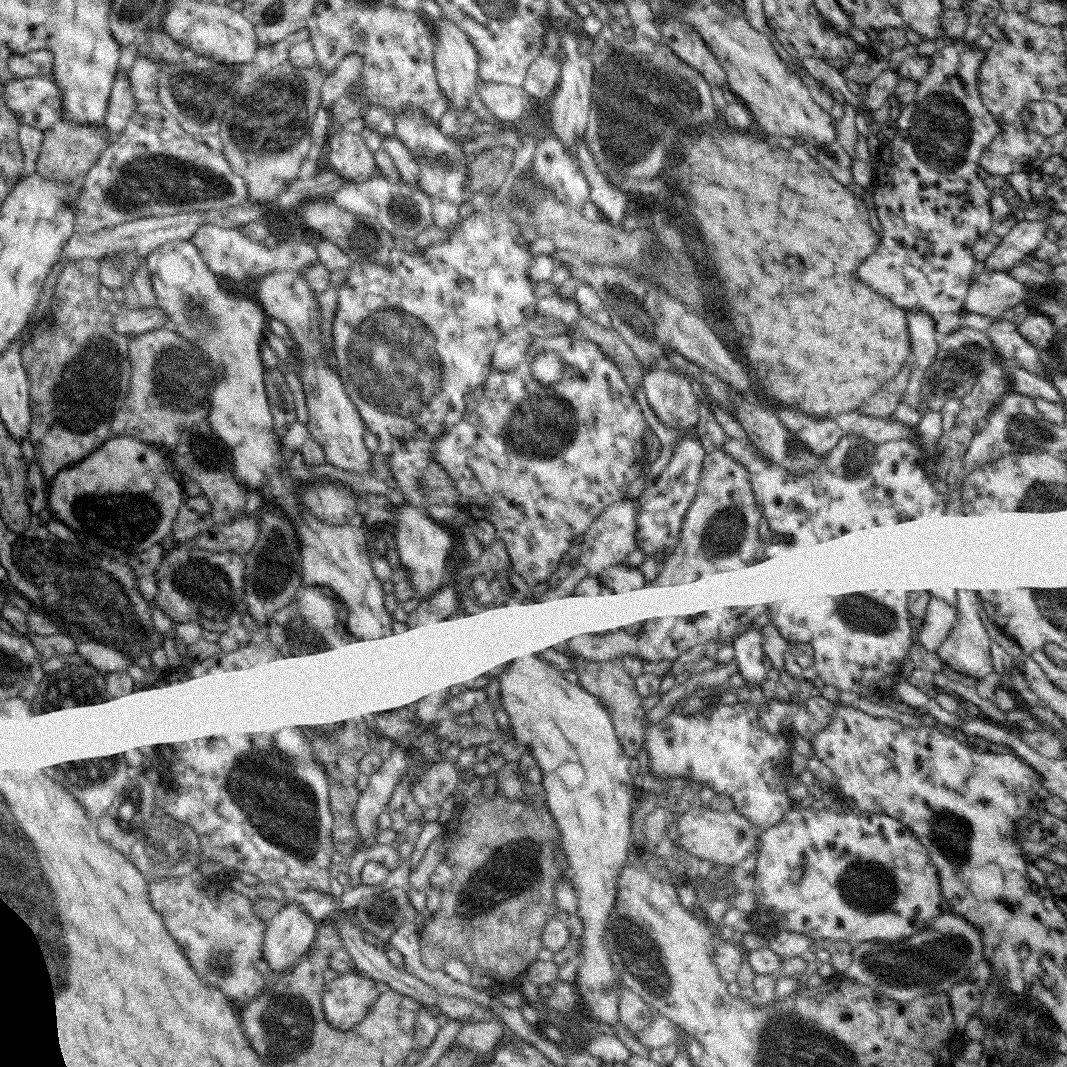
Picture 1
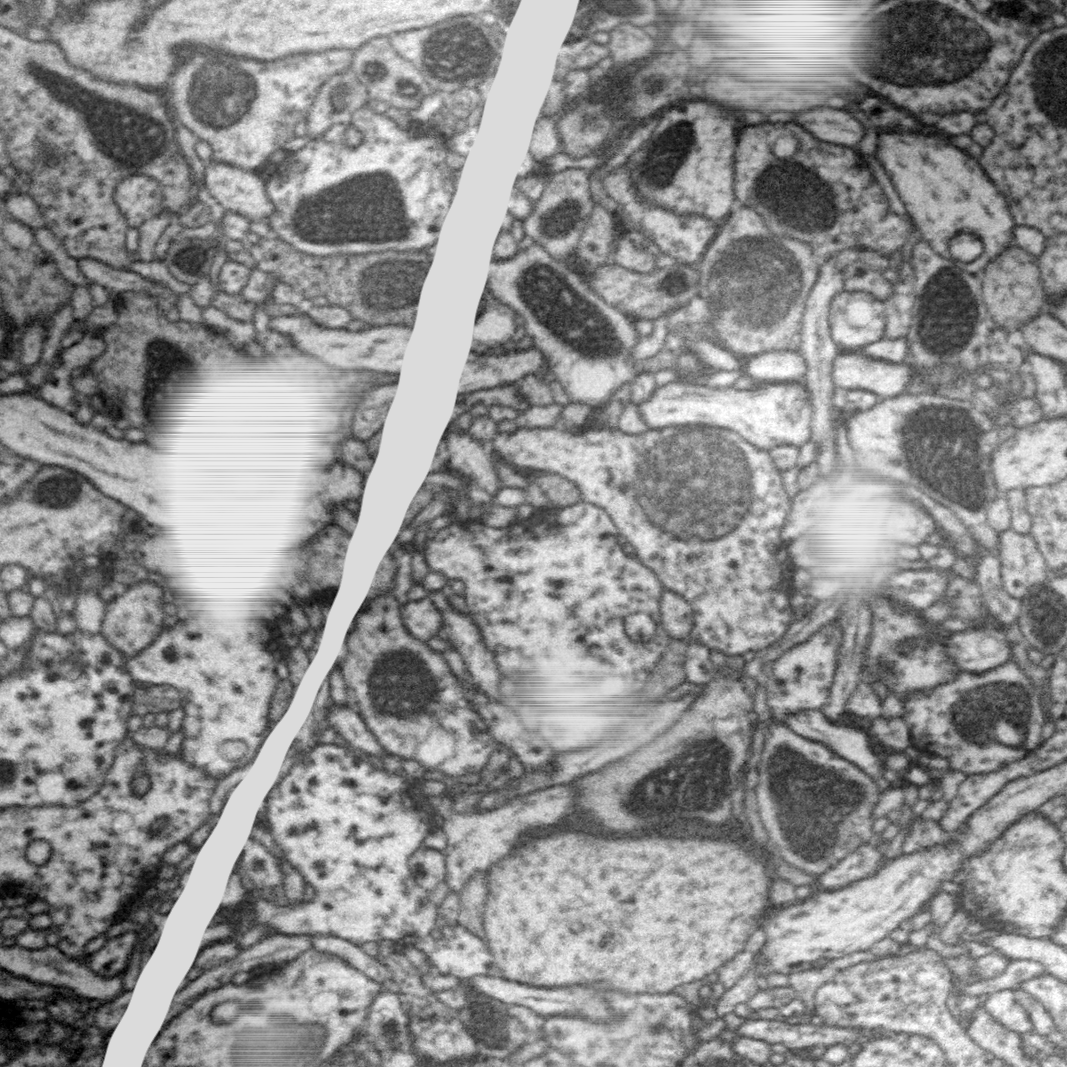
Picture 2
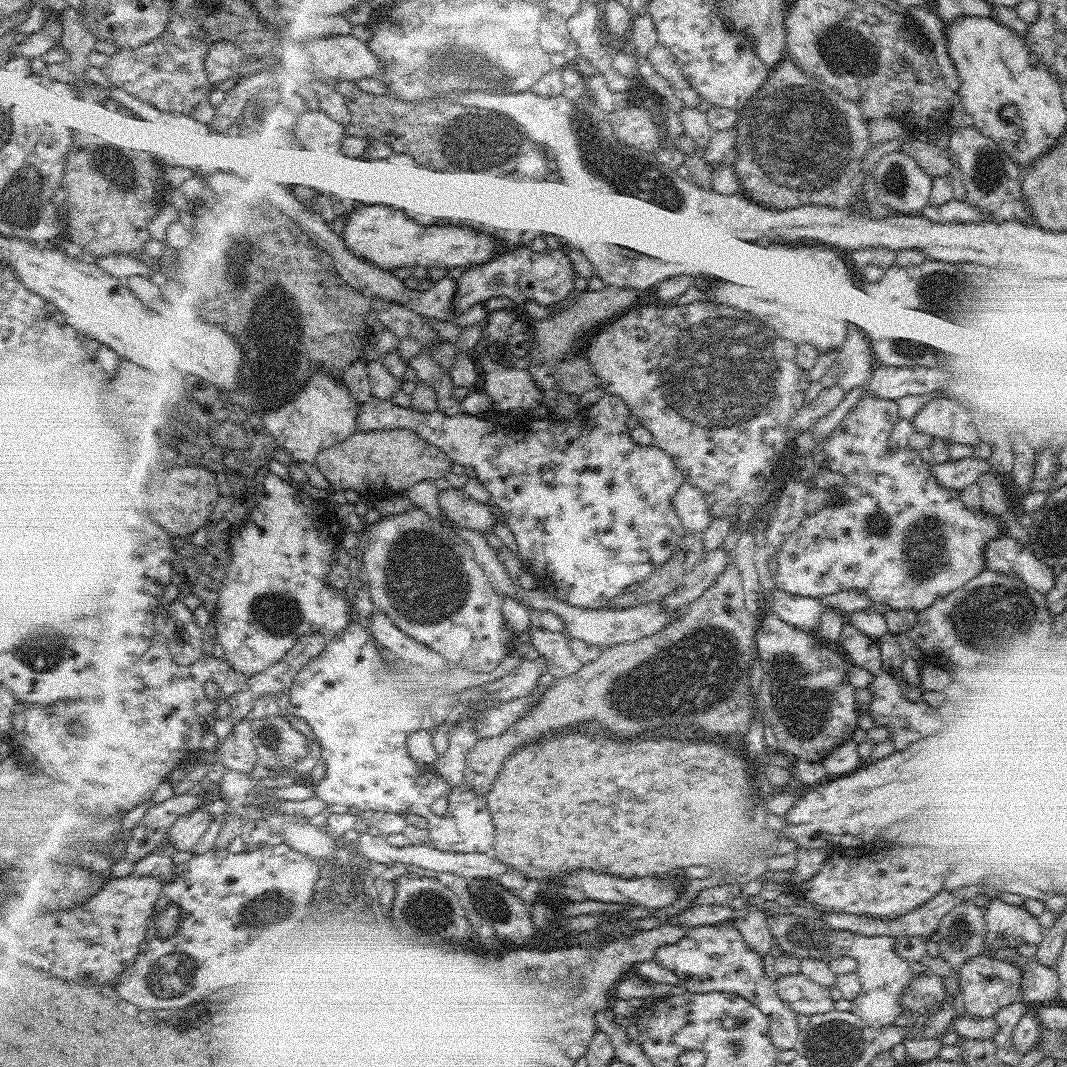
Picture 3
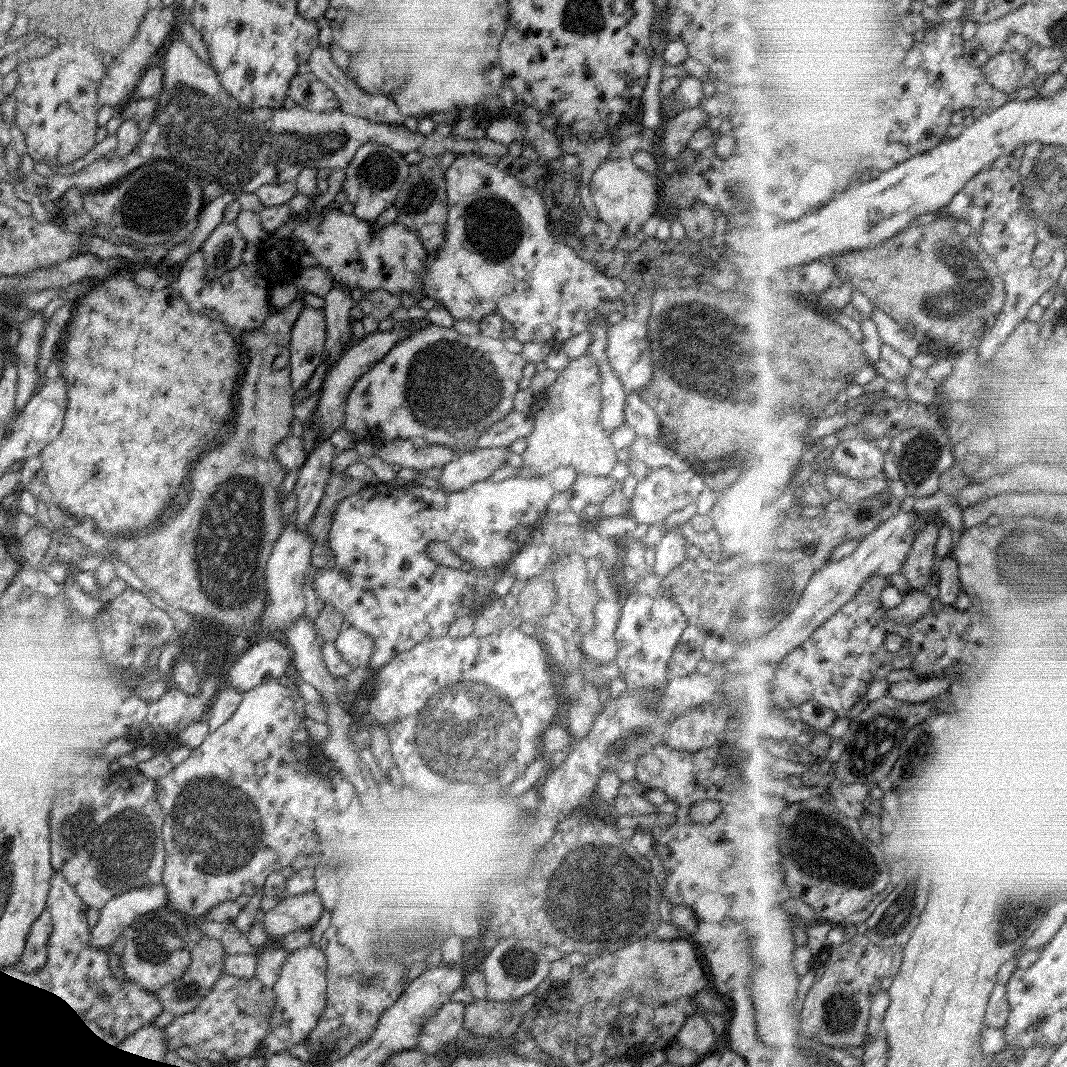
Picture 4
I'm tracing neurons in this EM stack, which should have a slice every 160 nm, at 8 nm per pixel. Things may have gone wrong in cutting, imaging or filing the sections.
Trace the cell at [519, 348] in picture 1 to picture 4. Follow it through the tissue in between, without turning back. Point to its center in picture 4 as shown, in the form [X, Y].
[356, 648]

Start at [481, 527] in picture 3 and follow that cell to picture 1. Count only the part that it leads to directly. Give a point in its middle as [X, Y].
[626, 583]

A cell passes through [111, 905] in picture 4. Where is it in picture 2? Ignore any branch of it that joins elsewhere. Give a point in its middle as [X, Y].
[979, 650]

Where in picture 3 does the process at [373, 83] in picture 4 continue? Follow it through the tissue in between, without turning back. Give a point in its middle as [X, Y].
[153, 832]

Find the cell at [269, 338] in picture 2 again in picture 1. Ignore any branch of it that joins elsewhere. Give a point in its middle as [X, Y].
[432, 789]

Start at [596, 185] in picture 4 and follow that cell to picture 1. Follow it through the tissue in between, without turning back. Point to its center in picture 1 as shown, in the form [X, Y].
[724, 838]

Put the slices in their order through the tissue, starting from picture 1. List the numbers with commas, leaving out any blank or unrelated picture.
1, 2, 3, 4

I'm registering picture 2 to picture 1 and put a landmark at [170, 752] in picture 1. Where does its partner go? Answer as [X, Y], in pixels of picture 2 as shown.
[424, 121]

